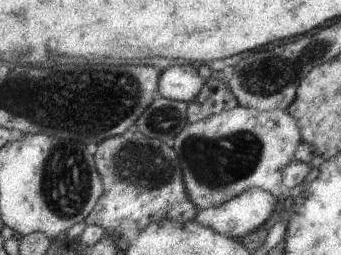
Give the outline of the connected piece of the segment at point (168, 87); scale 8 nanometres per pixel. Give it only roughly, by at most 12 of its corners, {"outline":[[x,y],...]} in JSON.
{"outline":[[197,65],[170,67],[158,96],[191,102],[207,80]]}

